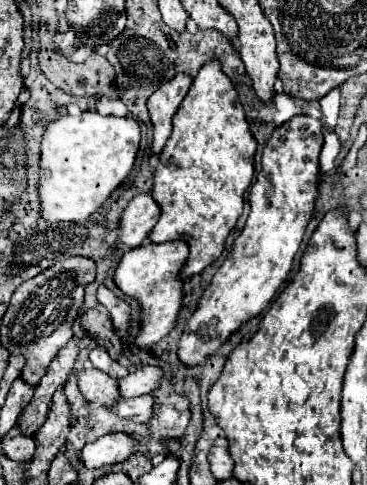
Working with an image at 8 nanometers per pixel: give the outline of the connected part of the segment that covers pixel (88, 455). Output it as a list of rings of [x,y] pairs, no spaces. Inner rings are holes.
[[[110,433],[86,443],[80,451],[80,461],[88,469],[98,469],[128,459],[132,451],[134,439],[130,439],[126,433]]]

